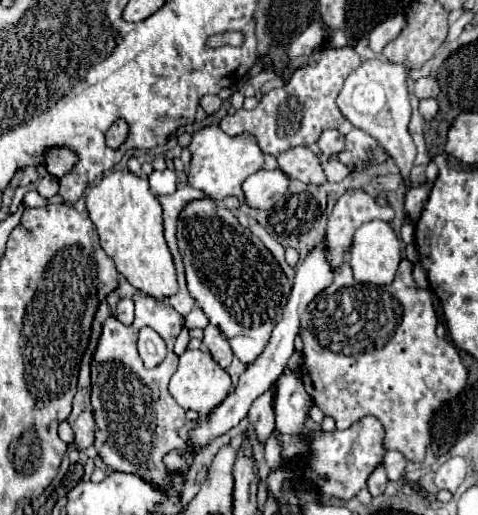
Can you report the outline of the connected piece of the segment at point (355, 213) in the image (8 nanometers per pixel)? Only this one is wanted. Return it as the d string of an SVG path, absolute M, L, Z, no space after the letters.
M348 191L338 199L324 235L326 261L330 263L332 271L336 271L346 261L354 231L376 217L382 221L392 221L394 211L392 207L378 205L376 199L364 191Z

